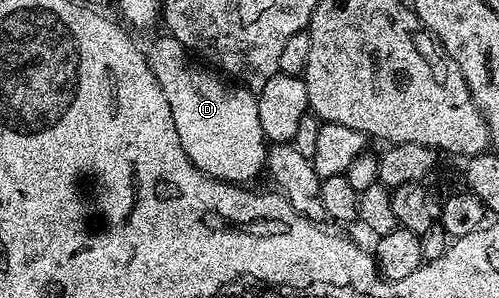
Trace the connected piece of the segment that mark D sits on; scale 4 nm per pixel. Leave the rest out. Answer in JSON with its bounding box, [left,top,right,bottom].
[147,37,267,183]

